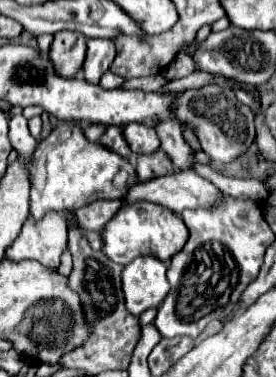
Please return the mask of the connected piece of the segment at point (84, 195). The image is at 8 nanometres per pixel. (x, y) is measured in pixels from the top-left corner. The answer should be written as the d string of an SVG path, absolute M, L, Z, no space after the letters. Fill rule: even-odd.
M61 123L47 139L43 139L31 161L31 215L39 219L47 211L75 211L95 199L125 199L127 191L137 181L137 171L131 161L101 143L93 143L75 123ZM125 169L127 183L115 187L115 175Z

